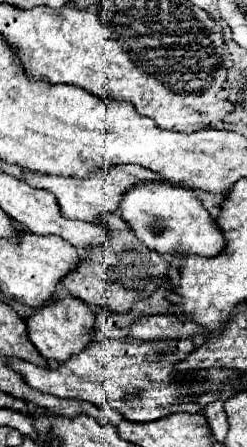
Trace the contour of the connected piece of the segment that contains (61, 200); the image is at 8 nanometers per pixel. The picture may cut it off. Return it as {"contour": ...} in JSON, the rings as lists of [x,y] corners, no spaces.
{"contour":[[[117,165],[109,169],[95,169],[87,175],[87,179],[73,179],[73,177],[63,177],[63,175],[41,175],[35,171],[23,171],[23,181],[29,183],[31,187],[47,189],[55,195],[59,209],[65,217],[69,219],[81,219],[81,221],[97,221],[99,217],[113,213],[117,209],[117,203],[121,195],[135,183],[139,181],[157,181],[161,179],[153,171],[141,167],[141,165]]]}

